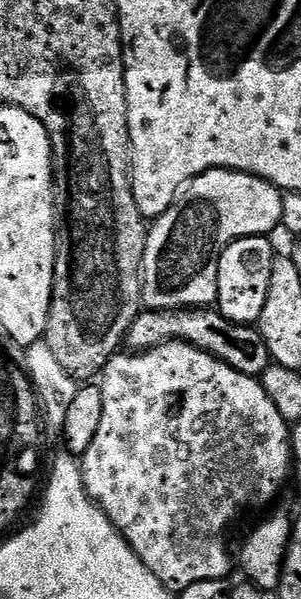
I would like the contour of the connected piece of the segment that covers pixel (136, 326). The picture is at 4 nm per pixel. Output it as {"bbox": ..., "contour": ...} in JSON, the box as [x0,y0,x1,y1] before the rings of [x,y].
{"bbox":[124,307,272,377],"contour":[[[183,307],[181,309],[146,309],[139,312],[138,317],[130,325],[124,338],[131,350],[145,351],[163,341],[188,341],[198,349],[218,357],[232,366],[236,371],[246,373],[250,377],[258,377],[272,364],[270,352],[264,343],[261,333],[254,325],[241,325],[214,307]]]}

